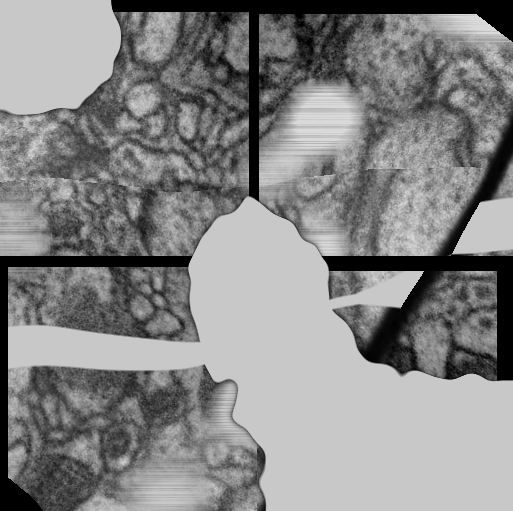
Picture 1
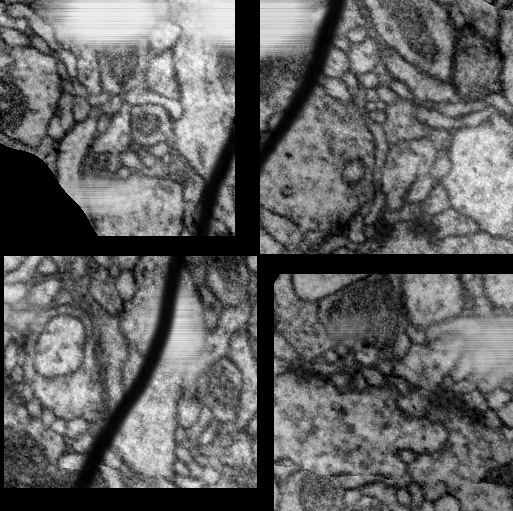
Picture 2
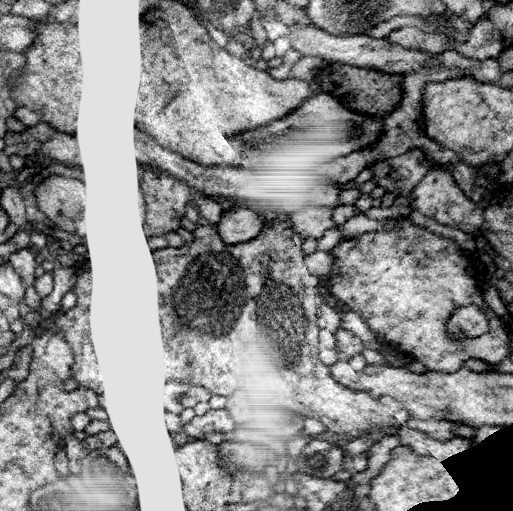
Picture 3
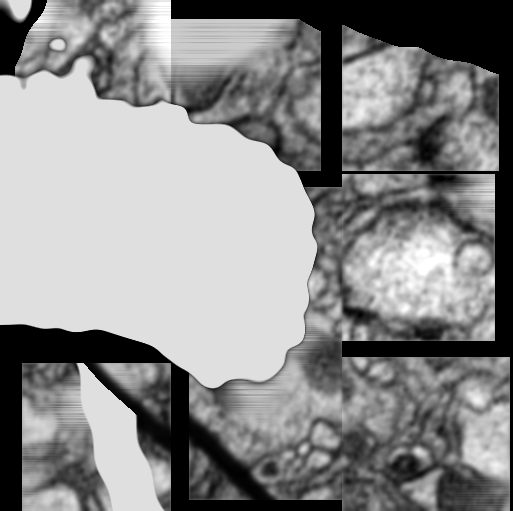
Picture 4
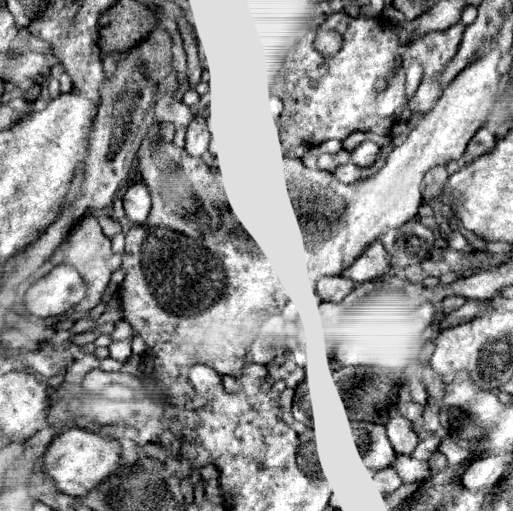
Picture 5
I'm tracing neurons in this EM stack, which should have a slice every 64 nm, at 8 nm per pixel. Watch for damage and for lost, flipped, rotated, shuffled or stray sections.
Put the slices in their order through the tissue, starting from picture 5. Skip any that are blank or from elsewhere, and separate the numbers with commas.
5, 2, 3, 4, 1

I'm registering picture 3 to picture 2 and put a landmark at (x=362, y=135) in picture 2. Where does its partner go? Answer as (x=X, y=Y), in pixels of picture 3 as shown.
(x=397, y=221)

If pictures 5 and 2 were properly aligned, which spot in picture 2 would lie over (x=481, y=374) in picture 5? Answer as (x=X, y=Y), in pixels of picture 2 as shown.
(x=4, y=84)

